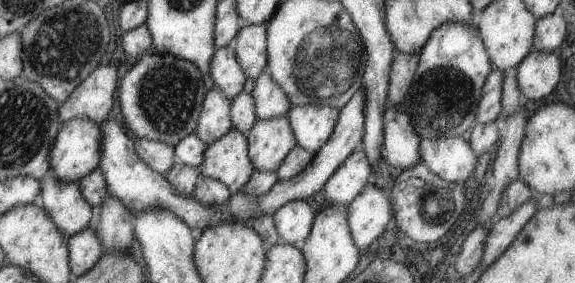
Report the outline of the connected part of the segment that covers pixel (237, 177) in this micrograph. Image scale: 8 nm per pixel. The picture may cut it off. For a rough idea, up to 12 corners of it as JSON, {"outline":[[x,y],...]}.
{"outline":[[235,127],[207,145],[203,175],[243,191],[255,169]]}

